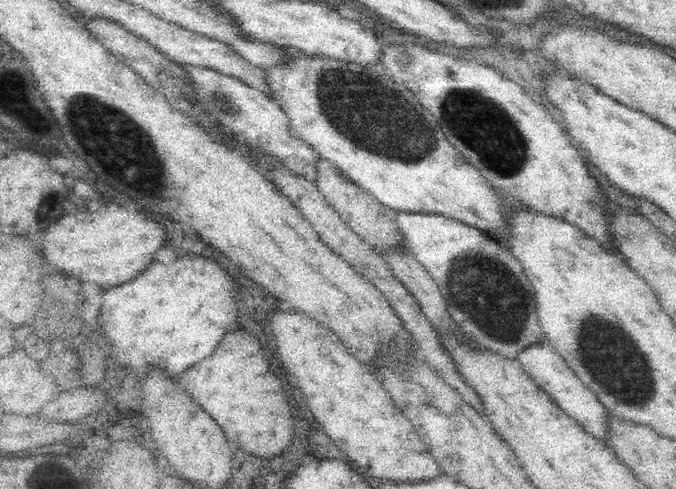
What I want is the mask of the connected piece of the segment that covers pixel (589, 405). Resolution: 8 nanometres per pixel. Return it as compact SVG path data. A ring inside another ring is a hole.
M543 334L519 348L515 357L522 363L524 369L532 375L538 385L556 399L567 416L574 418L588 433L601 438L601 434L604 432L602 418L608 416L610 412L606 411L596 400L592 391L588 390L588 387L577 379L573 370L557 354L552 343Z

